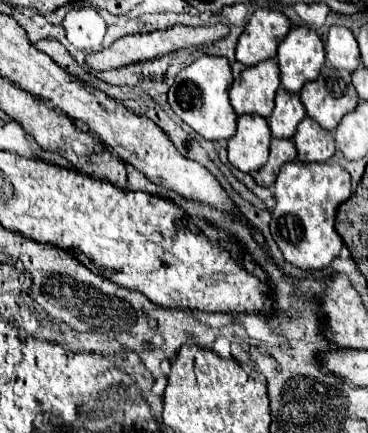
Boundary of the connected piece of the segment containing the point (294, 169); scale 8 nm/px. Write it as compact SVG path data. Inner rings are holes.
M290 162L280 168L280 176L274 182L274 198L276 198L276 210L272 212L272 222L270 222L270 232L272 238L276 240L278 248L282 250L284 258L302 268L302 270L322 270L326 268L340 252L342 248L342 238L338 236L334 228L334 216L336 208L346 202L352 194L350 188L350 174L332 162Z

